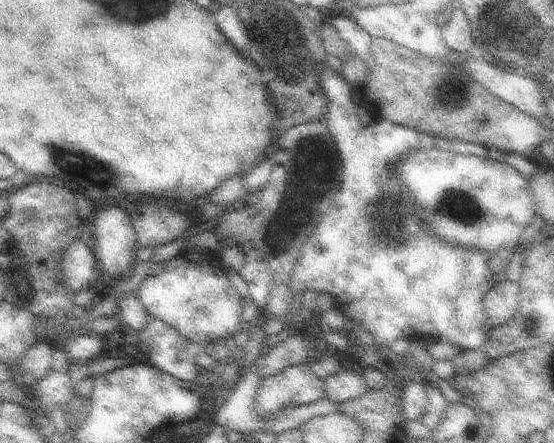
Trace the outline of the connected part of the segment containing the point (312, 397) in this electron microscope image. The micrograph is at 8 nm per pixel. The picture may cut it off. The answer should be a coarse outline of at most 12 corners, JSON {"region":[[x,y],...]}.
{"region":[[309,362],[267,376],[255,412],[279,412],[319,402],[325,382]]}

